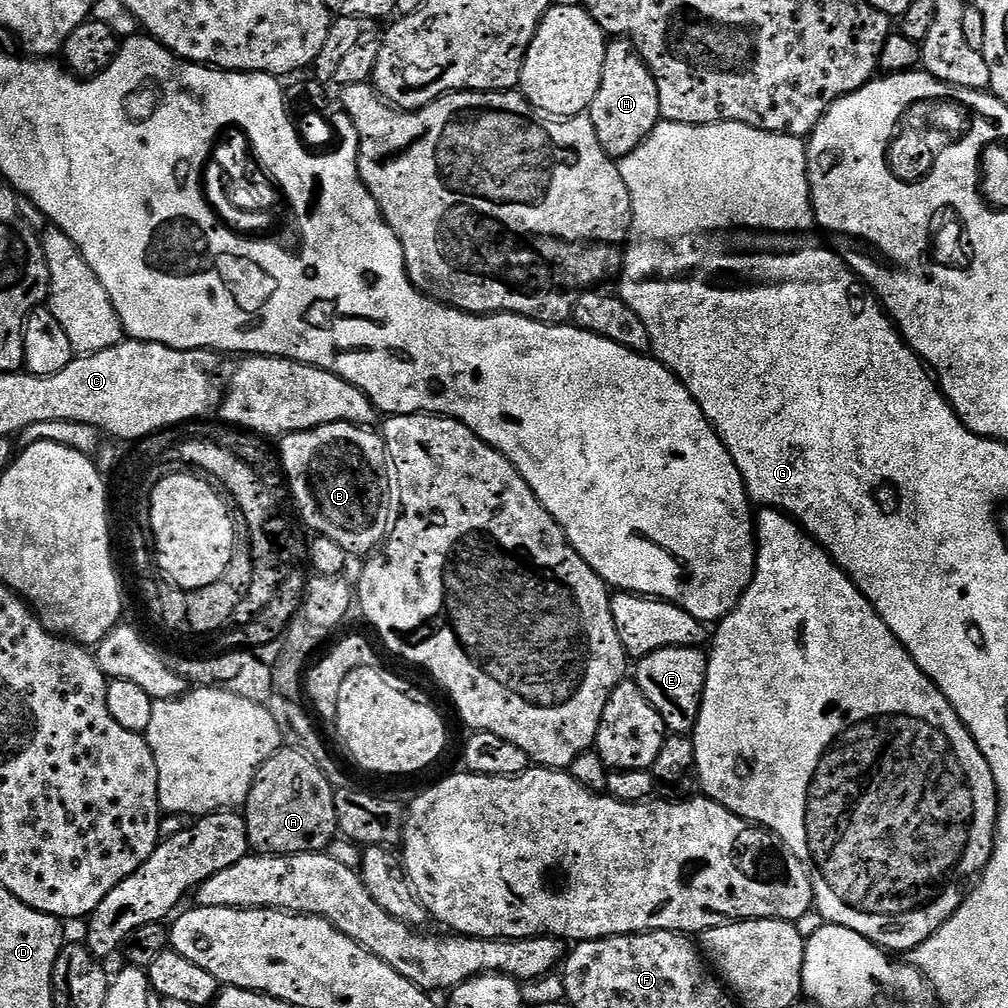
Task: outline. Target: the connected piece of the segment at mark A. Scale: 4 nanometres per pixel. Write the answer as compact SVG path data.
M282 747L257 770L253 778L248 801L242 808L242 815L248 831L248 847L261 856L297 856L303 852L327 850L338 836L334 814L336 788L328 781L329 773L316 765L309 756L293 748Z

